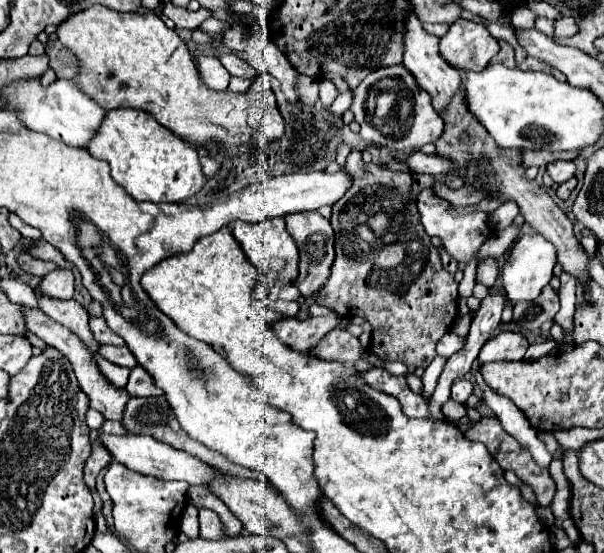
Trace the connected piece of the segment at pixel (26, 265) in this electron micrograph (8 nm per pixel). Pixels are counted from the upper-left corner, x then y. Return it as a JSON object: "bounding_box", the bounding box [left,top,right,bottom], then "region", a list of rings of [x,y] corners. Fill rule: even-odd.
{"bounding_box":[17,252,55,276],"region":[[[21,252],[21,254],[17,256],[17,262],[19,262],[21,270],[23,270],[23,272],[27,272],[27,274],[31,274],[31,276],[47,274],[49,270],[53,270],[53,268],[55,268],[55,264],[53,264],[53,262],[43,262],[43,260],[33,258],[31,254],[25,254],[25,252]]]}

